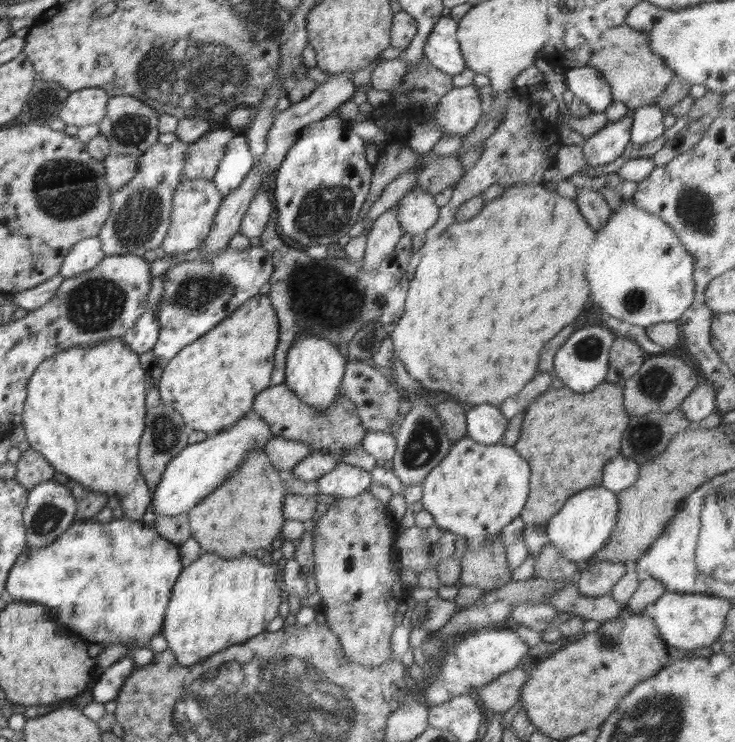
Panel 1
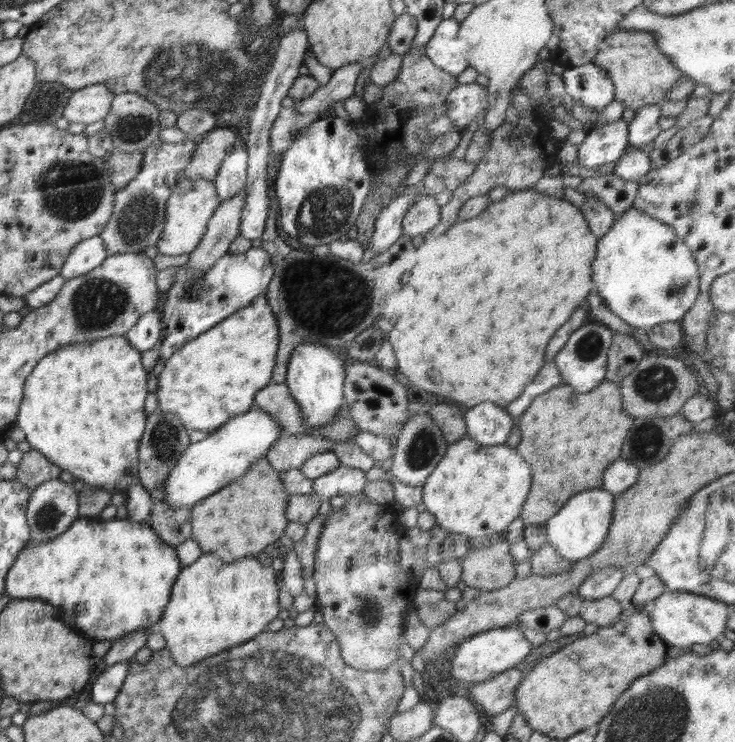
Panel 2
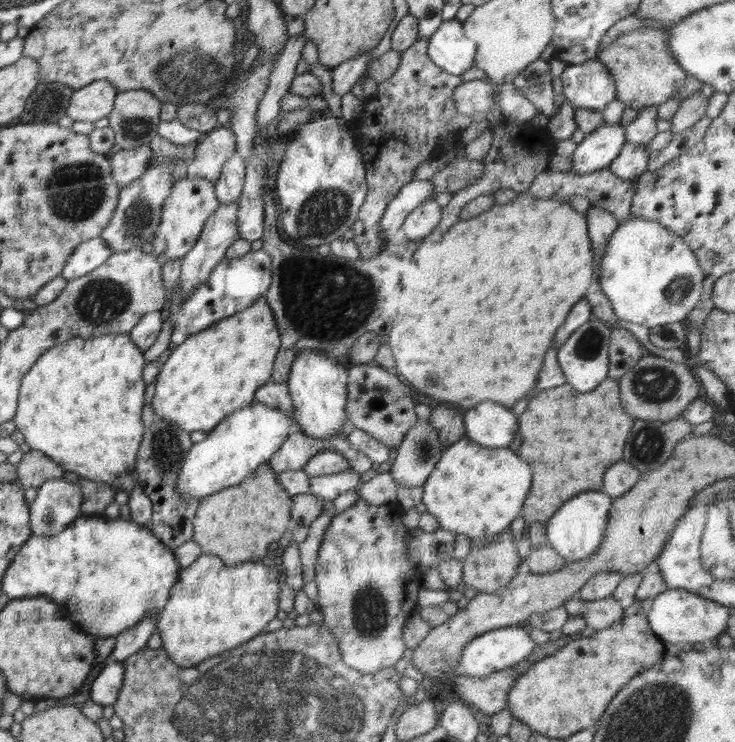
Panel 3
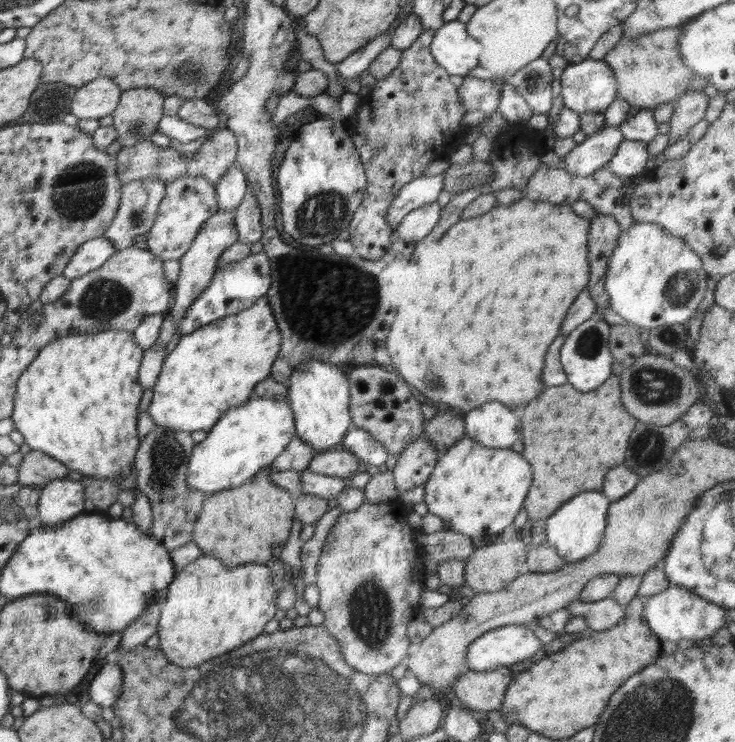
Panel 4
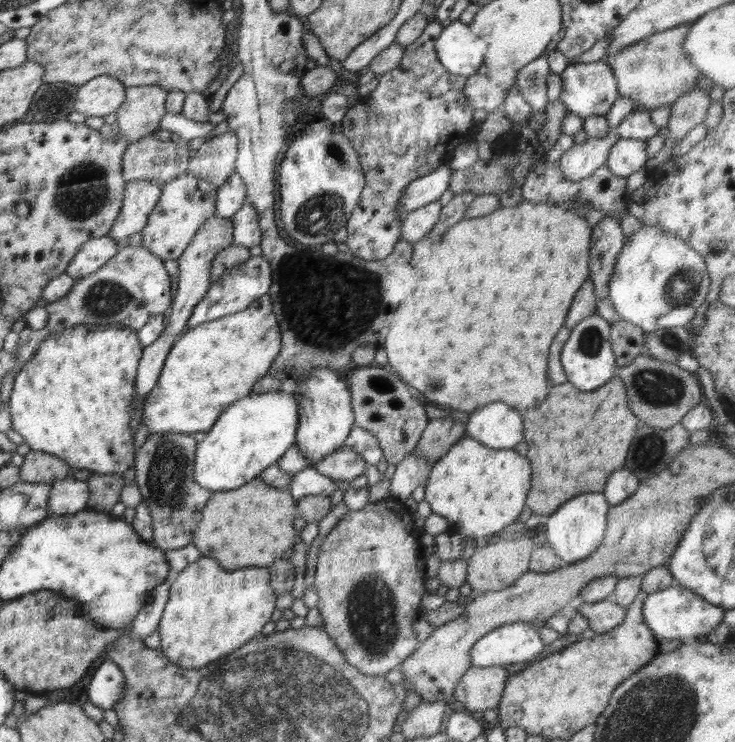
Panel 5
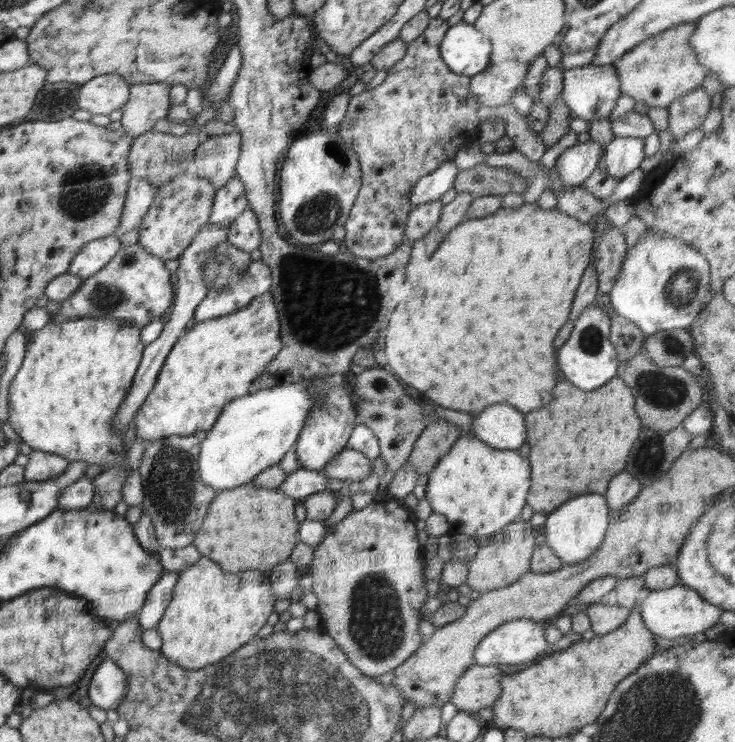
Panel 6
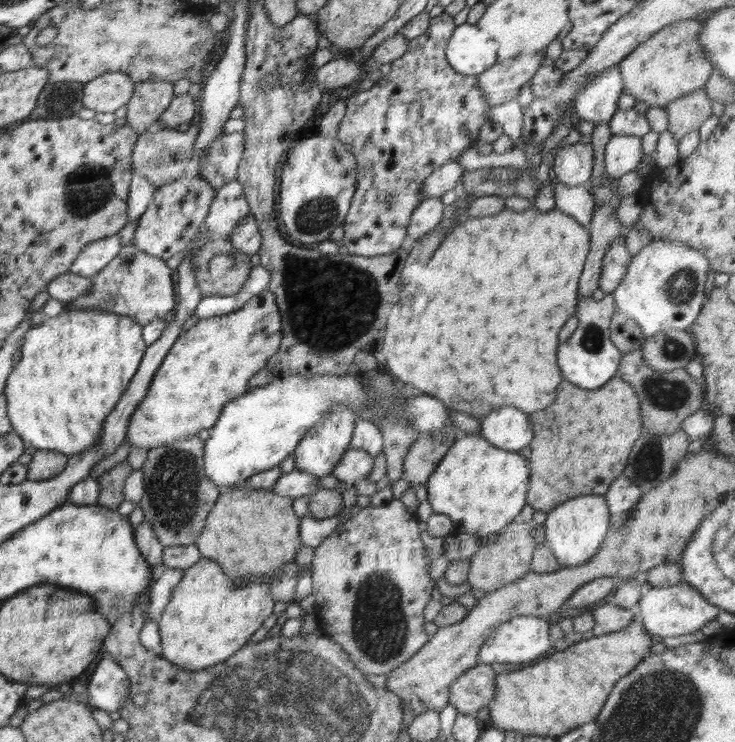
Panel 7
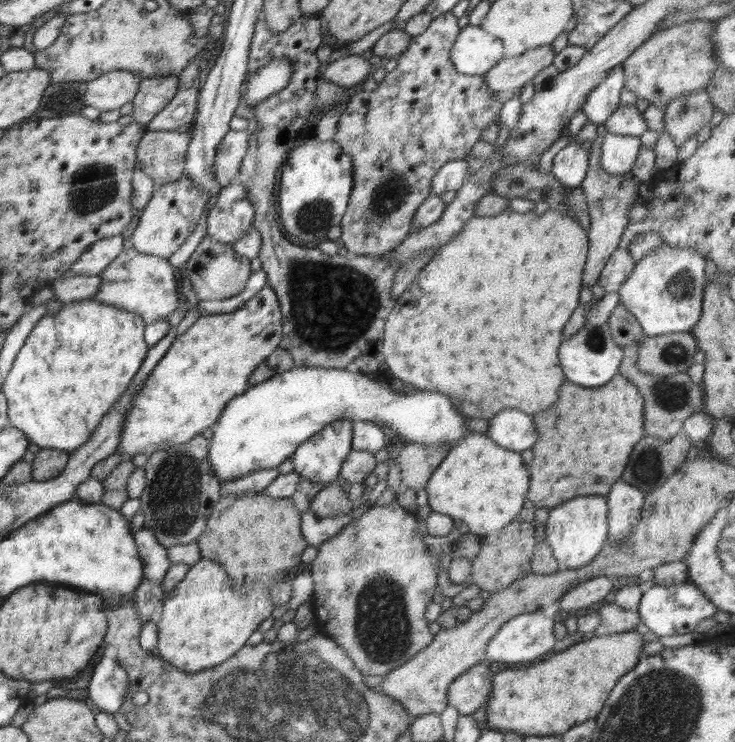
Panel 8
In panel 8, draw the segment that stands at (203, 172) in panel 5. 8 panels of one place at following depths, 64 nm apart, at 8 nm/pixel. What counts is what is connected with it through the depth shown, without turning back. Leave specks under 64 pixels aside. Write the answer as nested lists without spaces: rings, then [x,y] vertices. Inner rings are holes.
[[[247,130],[228,131],[217,146],[213,176],[220,186],[237,180],[239,168],[248,150]]]

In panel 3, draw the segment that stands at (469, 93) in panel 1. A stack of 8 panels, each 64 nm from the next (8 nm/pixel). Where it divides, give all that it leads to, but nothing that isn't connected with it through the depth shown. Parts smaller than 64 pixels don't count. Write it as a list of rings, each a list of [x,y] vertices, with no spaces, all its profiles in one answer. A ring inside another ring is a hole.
[[[488,80],[463,82],[454,89],[453,101],[460,116],[484,111],[490,113],[496,106],[496,88],[490,86]]]

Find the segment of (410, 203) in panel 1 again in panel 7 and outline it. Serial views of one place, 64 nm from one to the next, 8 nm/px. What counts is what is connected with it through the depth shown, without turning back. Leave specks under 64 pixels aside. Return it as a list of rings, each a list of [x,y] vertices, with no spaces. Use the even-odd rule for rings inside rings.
[[[441,198],[424,199],[412,212],[408,224],[408,236],[415,241],[424,237],[430,230],[433,230],[444,216],[445,204]]]

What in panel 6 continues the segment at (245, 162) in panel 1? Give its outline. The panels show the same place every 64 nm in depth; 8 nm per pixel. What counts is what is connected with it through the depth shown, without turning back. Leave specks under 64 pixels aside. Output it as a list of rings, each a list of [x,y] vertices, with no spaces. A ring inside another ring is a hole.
[[[234,176],[224,186],[217,189],[212,213],[207,223],[214,224],[222,230],[229,230],[234,220],[248,208],[245,186],[237,176]]]

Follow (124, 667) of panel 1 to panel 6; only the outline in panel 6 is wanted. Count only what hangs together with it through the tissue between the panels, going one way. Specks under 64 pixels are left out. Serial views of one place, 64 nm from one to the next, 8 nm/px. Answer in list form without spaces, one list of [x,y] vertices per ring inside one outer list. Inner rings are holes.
[[[106,662],[98,665],[85,695],[86,702],[104,711],[121,706],[129,684],[124,671],[116,664]]]

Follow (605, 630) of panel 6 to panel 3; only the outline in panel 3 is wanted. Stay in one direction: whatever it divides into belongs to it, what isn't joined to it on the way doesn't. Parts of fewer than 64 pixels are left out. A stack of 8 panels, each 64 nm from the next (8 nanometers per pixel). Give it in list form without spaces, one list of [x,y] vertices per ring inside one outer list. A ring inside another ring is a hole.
[[[612,596],[597,601],[568,599],[563,607],[570,617],[582,617],[586,624],[597,630],[605,629],[623,617],[623,606]]]

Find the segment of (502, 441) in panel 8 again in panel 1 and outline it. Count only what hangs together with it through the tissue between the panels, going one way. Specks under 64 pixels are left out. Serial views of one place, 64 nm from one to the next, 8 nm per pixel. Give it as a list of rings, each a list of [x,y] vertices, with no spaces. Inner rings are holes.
[[[490,403],[474,406],[466,412],[467,437],[491,445],[501,442],[509,420]]]

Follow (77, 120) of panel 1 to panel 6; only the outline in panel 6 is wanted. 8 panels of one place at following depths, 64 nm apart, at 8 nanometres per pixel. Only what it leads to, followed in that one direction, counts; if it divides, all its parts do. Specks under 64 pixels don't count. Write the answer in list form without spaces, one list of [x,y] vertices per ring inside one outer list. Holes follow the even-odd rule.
[[[118,73],[103,74],[81,85],[78,108],[93,115],[109,115],[127,101],[131,85]]]

